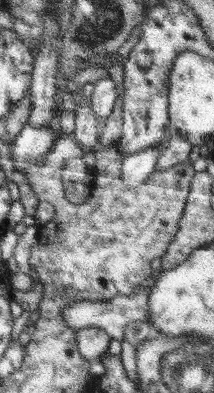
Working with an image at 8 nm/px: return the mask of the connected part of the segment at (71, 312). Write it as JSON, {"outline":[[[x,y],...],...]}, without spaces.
{"outline":[[[151,282],[144,286],[143,290],[139,290],[138,294],[129,294],[127,296],[115,296],[110,301],[77,301],[73,303],[67,303],[61,311],[61,316],[65,320],[65,324],[73,330],[84,329],[89,326],[101,327],[112,338],[122,341],[125,339],[125,326],[129,322],[137,322],[137,320],[146,321],[149,319],[149,298],[152,294],[152,286],[154,282]]]}

